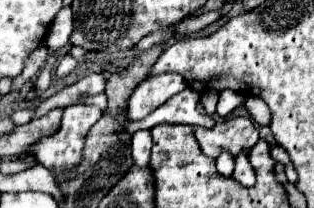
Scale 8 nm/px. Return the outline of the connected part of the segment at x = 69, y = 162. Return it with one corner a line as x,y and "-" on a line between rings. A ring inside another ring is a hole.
67,106
63,112
63,120
61,120
61,128
57,130
57,134
45,136
41,140
37,140
33,146
29,146
27,150
35,154
37,162
41,166
45,166
59,182
63,180
63,172
69,172
73,168
77,168
81,164
81,156
83,156
83,148
85,148
85,136
91,130
91,126
101,118
101,110
97,106

